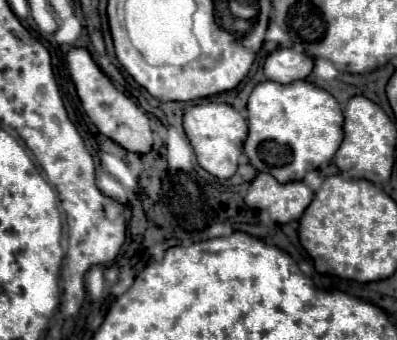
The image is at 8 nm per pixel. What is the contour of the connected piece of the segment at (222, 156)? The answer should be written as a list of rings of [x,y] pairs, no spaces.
[[[216,102],[196,104],[196,106],[190,106],[184,114],[184,130],[196,152],[198,164],[206,172],[210,172],[220,180],[234,176],[238,168],[238,158],[242,156],[242,146],[248,134],[248,122],[240,112],[236,112],[230,104],[216,104]]]

